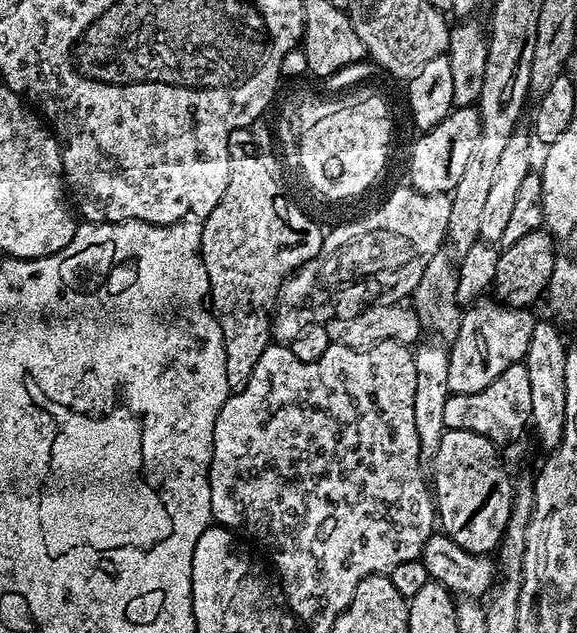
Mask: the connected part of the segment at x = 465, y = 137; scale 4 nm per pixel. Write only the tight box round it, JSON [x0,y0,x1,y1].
[409,106,481,195]

